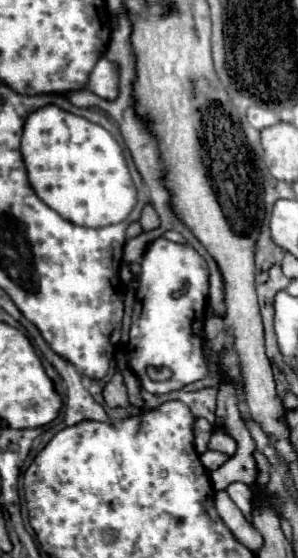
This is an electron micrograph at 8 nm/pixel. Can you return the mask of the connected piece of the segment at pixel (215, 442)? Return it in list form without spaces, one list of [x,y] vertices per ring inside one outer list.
[[[217,429],[211,435],[208,448],[232,456],[236,452],[236,440],[223,430]]]

